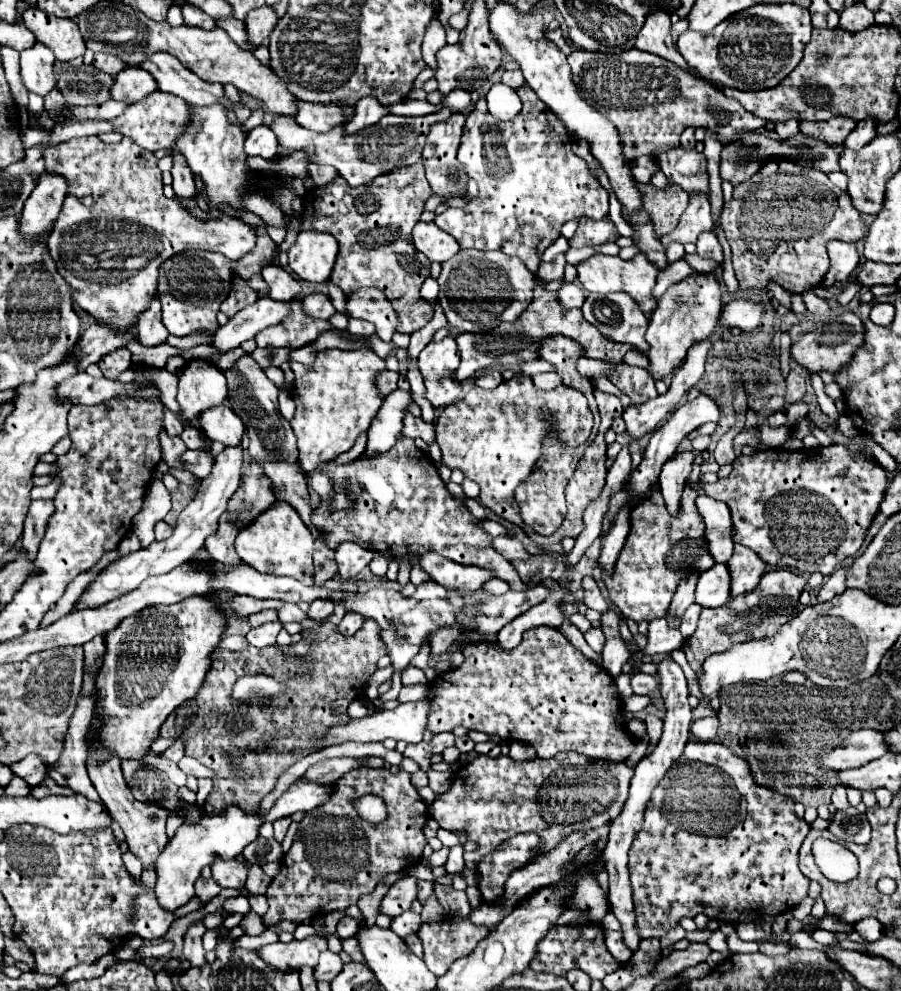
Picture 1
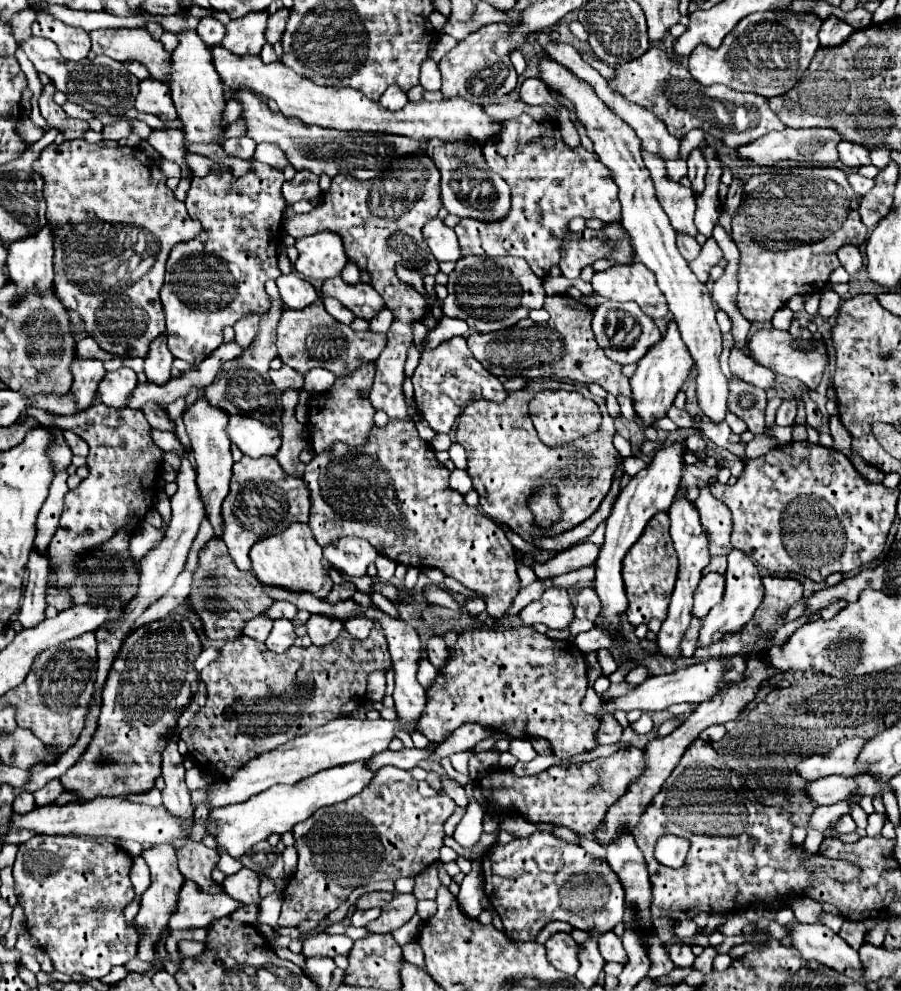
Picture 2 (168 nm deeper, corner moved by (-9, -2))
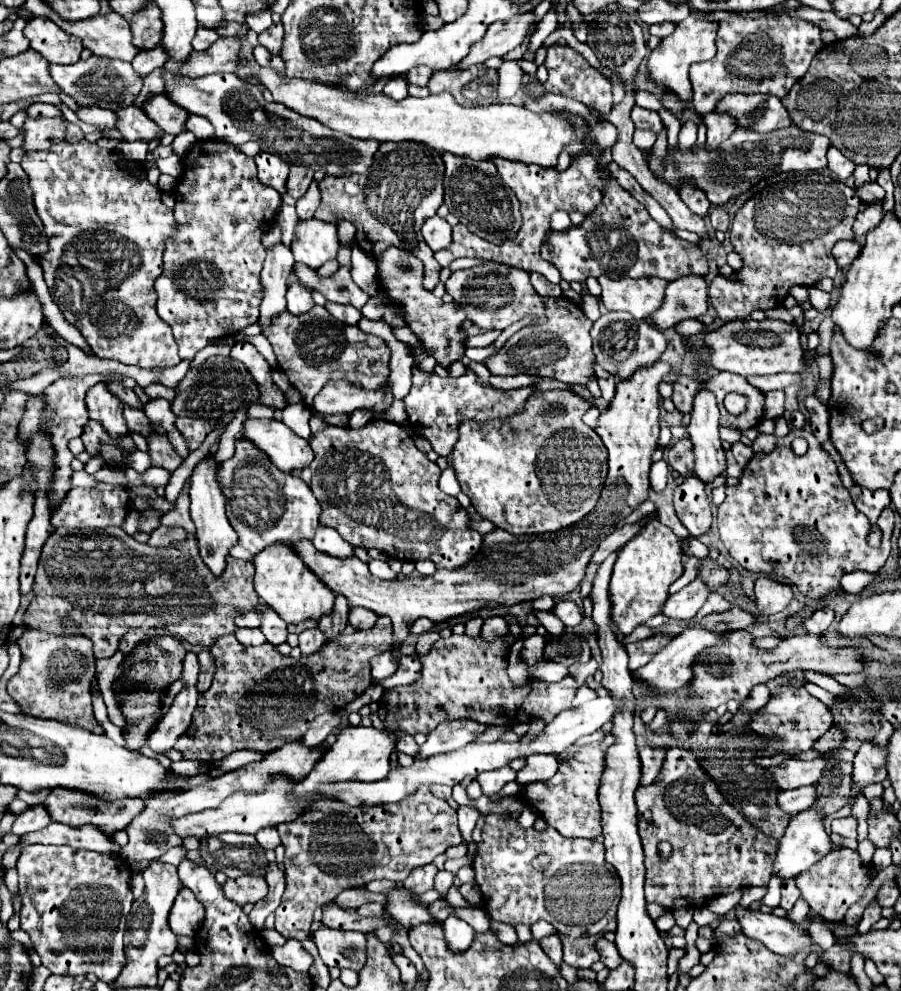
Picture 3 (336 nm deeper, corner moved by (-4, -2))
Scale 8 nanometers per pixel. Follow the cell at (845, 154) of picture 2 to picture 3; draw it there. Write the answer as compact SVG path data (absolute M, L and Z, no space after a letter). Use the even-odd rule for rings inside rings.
M830 147L828 149L828 169L834 173L834 177L838 177L840 181L846 181L854 171L854 163L848 161L836 147Z

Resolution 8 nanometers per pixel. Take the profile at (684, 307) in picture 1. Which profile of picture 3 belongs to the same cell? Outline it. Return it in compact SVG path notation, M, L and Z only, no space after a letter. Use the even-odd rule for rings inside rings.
M654 363L652 367L646 369L638 369L632 379L628 381L620 381L616 385L616 395L612 399L612 403L608 405L608 409L604 413L600 413L598 423L594 427L594 431L600 435L600 439L604 441L606 449L608 449L608 477L602 489L602 495L596 503L596 507L592 509L592 513L588 513L588 517L584 517L584 521L578 521L576 525L570 525L568 529L560 529L560 533L544 533L544 535L536 535L536 537L528 537L528 535L510 535L504 529L494 529L490 533L484 535L480 553L476 553L476 557L472 557L472 561L468 561L468 565L460 567L460 569L438 569L434 575L430 577L398 577L394 581L384 581L378 579L370 573L368 565L364 561L360 561L358 557L346 557L346 559L338 559L338 557L328 557L326 553L320 553L312 541L298 541L296 545L292 545L292 549L296 551L296 555L304 561L304 565L308 565L308 569L312 569L312 573L334 593L340 593L348 599L348 605L352 607L372 607L374 613L378 615L386 615L392 619L392 627L394 627L394 639L388 651L376 655L372 659L372 677L376 683L380 683L382 679L390 677L392 673L396 673L398 669L398 659L392 655L394 647L400 647L406 637L410 635L410 627L416 619L420 617L428 617L432 623L448 623L460 615L466 613L474 613L480 609L496 609L496 607L510 607L510 605L520 605L526 601L534 601L542 595L550 595L552 599L562 599L564 595L572 593L586 569L588 563L592 559L592 553L598 549L598 543L608 535L614 533L614 529L618 527L618 523L622 519L626 519L638 505L642 505L648 499L648 491L650 491L650 465L652 465L652 453L658 447L658 421L660 421L660 393L658 393L658 383L664 379L664 375L670 373L670 365L668 363Z

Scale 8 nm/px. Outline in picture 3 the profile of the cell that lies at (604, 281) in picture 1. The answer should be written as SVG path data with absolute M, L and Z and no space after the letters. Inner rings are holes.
M598 277L602 285L602 303L608 311L628 311L636 319L646 319L656 309L660 309L664 299L666 281L658 277L640 277L630 279L620 277Z

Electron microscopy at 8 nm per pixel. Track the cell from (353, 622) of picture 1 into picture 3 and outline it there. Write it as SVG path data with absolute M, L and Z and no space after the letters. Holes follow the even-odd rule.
M350 607L350 615L348 615L348 623L356 629L356 631L362 631L362 629L370 629L374 627L378 615L372 613L370 609L364 609L364 607Z

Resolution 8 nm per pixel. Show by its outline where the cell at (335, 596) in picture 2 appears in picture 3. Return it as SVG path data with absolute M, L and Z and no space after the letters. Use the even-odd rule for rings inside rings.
M336 595L334 611L332 611L330 615L324 615L324 617L320 619L320 623L318 623L318 629L320 629L320 631L324 633L324 637L326 637L324 643L336 639L336 637L346 629L346 625L348 625L348 609L350 609L350 607L348 607L348 601L346 601L344 597Z

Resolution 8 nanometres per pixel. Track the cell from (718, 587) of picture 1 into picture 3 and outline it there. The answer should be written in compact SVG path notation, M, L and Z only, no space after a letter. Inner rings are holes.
M692 581L678 593L670 595L660 613L668 619L690 621L696 617L706 599L708 599L708 587L704 585L704 581Z

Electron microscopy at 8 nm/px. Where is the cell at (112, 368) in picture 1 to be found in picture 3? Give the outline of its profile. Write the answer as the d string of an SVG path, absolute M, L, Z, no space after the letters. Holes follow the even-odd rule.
M96 383L86 395L88 415L102 423L110 437L124 437L128 433L126 421L122 417L122 401L114 397L104 383Z

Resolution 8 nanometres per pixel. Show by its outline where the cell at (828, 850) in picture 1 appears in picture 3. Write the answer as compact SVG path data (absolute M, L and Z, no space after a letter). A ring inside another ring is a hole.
M668 749L664 765L670 765L668 775L662 777L660 773L660 779L636 789L638 833L646 855L646 901L674 911L678 907L702 907L712 897L736 889L767 886L776 857L776 839L752 827L726 803L718 787L698 767L692 751ZM662 841L672 845L670 859L658 855Z

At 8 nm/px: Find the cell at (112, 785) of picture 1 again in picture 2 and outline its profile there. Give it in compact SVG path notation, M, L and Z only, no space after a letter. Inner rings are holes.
M153 845L151 849L145 849L141 853L141 857L147 861L149 871L151 871L151 885L149 889L143 893L141 897L141 911L137 915L137 923L141 927L145 927L145 933L141 933L139 937L139 957L143 961L153 961L153 947L157 945L157 941L161 939L161 929L167 927L167 919L169 913L175 909L177 903L177 893L185 881L185 877L181 875L179 867L177 867L177 857L175 857L175 849L171 845Z

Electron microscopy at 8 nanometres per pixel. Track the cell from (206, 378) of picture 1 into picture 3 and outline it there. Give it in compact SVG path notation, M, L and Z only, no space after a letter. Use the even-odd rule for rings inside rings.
M212 455L194 469L194 473L192 473L192 489L190 489L190 515L192 515L192 521L196 525L196 541L198 541L200 557L206 563L206 567L216 577L220 577L220 573L224 573L228 551L236 545L238 535L232 529L232 525L228 523L228 519L226 519L224 495L220 491L218 481L216 481L216 471L218 471L218 465L212 459Z

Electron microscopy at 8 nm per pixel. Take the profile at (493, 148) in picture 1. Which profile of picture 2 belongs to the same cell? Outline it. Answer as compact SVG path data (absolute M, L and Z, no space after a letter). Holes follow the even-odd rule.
M523 113L517 119L501 121L501 133L493 137L493 141L485 141L485 163L507 181L511 189L511 209L501 221L461 219L455 233L463 255L523 257L533 273L543 279L549 275L549 269L559 263L559 249L573 217L595 217L605 223L617 223L621 219L617 185L611 173L597 161L595 153L567 147L559 139L557 127L549 123L555 121L535 121L529 113Z

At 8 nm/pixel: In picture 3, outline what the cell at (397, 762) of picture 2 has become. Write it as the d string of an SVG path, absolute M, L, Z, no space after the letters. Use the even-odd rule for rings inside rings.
M446 721L444 725L438 725L430 733L418 757L432 757L438 753L460 749L476 741L484 731L486 731L486 725L480 725L478 721Z

